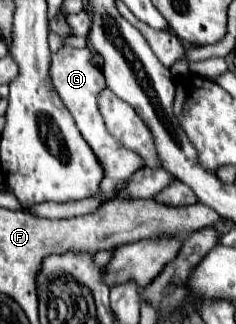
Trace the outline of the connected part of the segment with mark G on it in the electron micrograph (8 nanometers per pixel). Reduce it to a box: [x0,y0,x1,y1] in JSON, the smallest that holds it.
[50,47,144,198]

